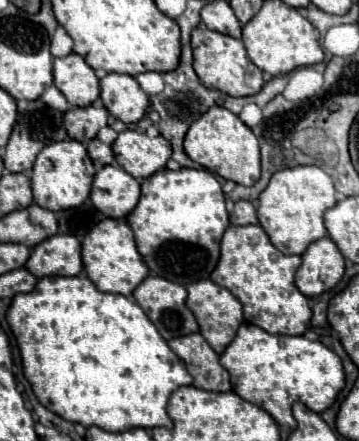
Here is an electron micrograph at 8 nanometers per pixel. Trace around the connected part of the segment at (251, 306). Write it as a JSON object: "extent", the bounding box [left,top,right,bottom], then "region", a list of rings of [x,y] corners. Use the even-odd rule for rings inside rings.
{"extent":[210,224,312,334],"region":[[[260,224],[230,226],[220,242],[220,260],[210,280],[228,288],[244,306],[244,320],[264,328],[270,334],[304,334],[312,310],[308,298],[296,288],[294,274],[300,256],[286,256],[274,248]]]}

